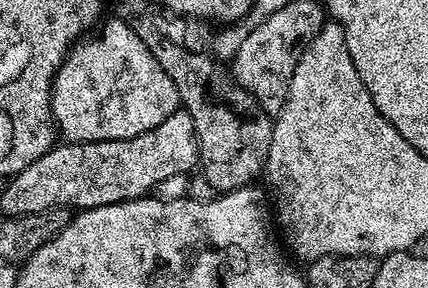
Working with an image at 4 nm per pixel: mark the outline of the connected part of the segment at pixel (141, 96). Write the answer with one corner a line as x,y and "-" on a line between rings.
116,19
107,21
89,35
94,37
86,36
74,44
53,80
53,119
65,141
131,139
143,135
143,131
151,131
151,127
159,127
167,115
179,108
179,91
171,75
159,67
159,59
147,51
147,43
127,23

